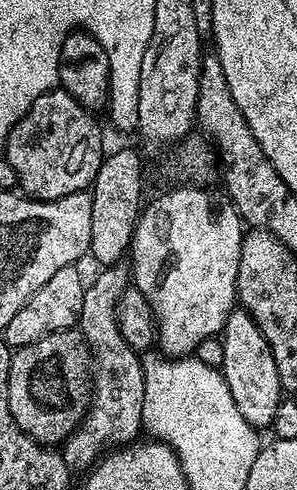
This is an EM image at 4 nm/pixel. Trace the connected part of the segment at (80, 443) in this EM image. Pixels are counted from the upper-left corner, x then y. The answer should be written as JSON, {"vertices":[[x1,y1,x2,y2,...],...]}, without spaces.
{"vertices":[[124,263,110,264,100,271,93,281,88,281,79,321,79,331,91,357,89,410,60,449,63,462,74,473,92,469,102,454,134,443,143,432,142,357,125,341,117,325,117,302,130,287,131,272]]}

